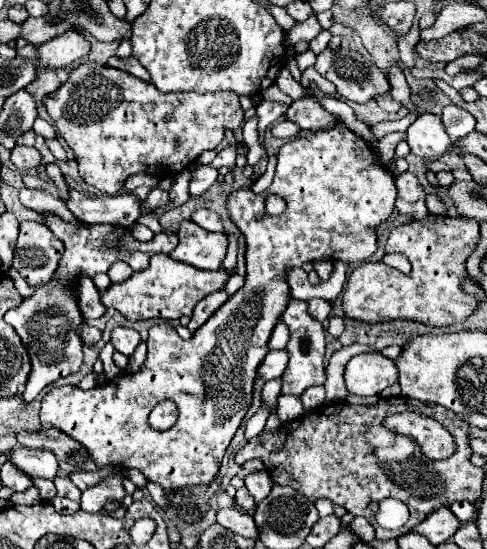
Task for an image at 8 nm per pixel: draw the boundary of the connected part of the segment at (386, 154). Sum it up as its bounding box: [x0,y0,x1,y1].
[377,132,405,166]

